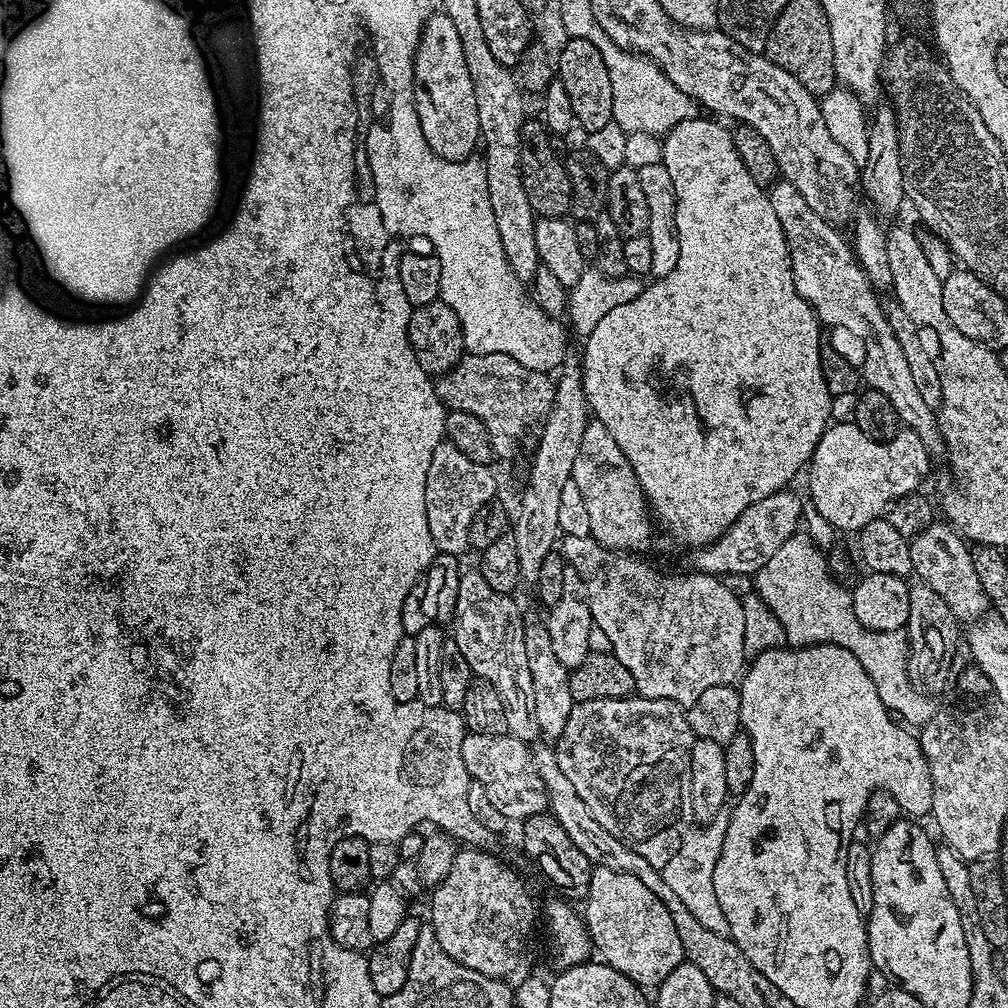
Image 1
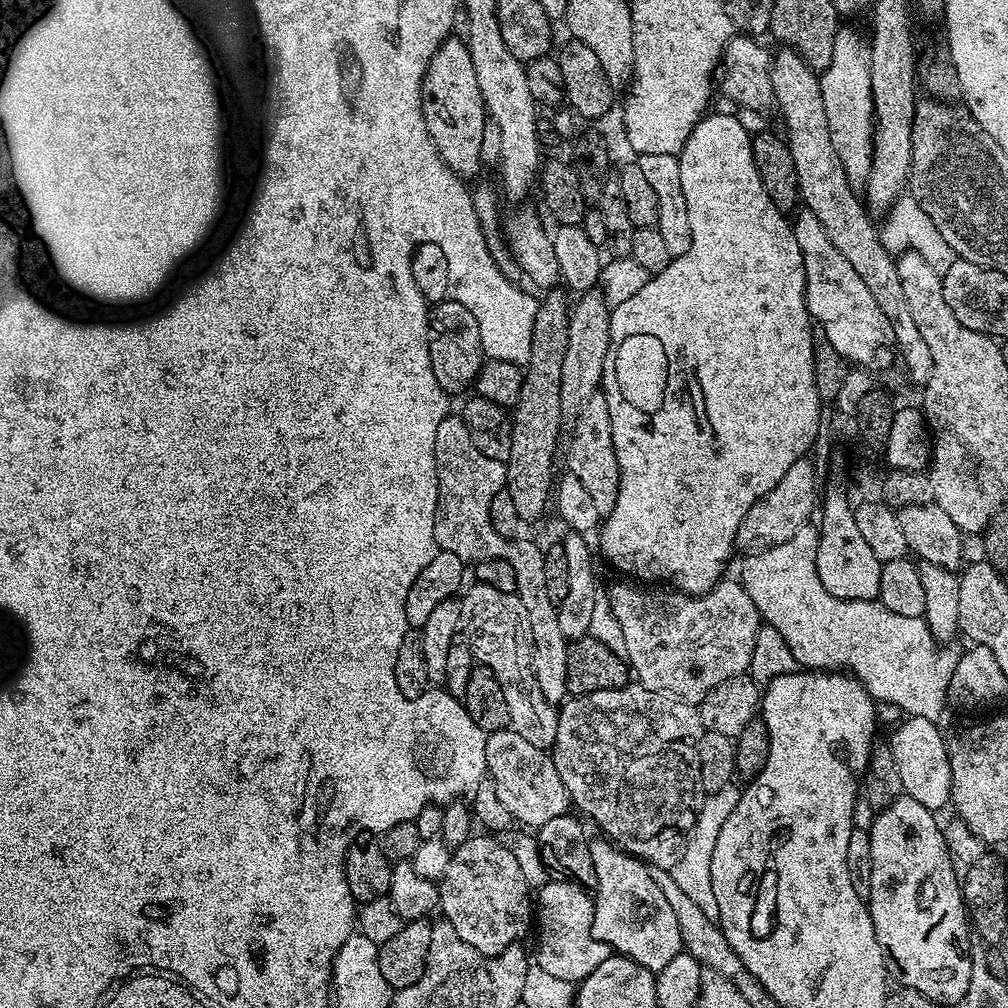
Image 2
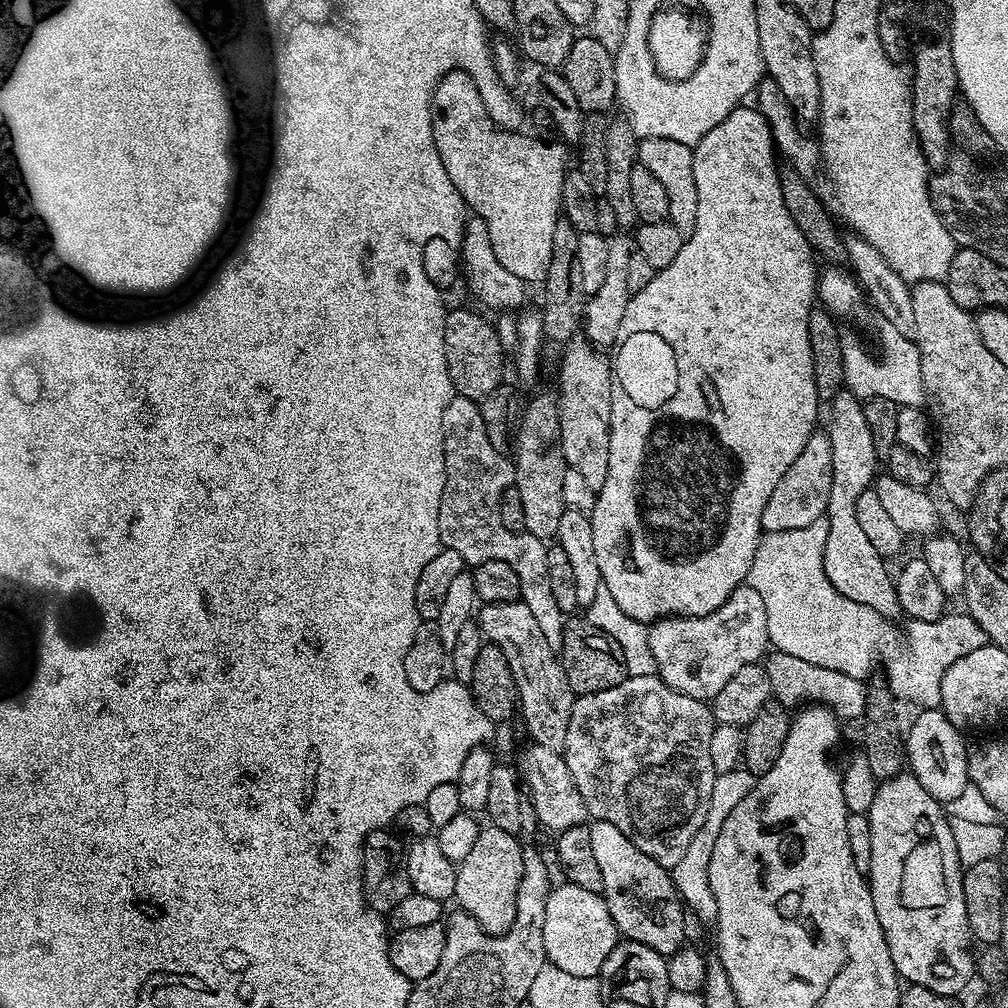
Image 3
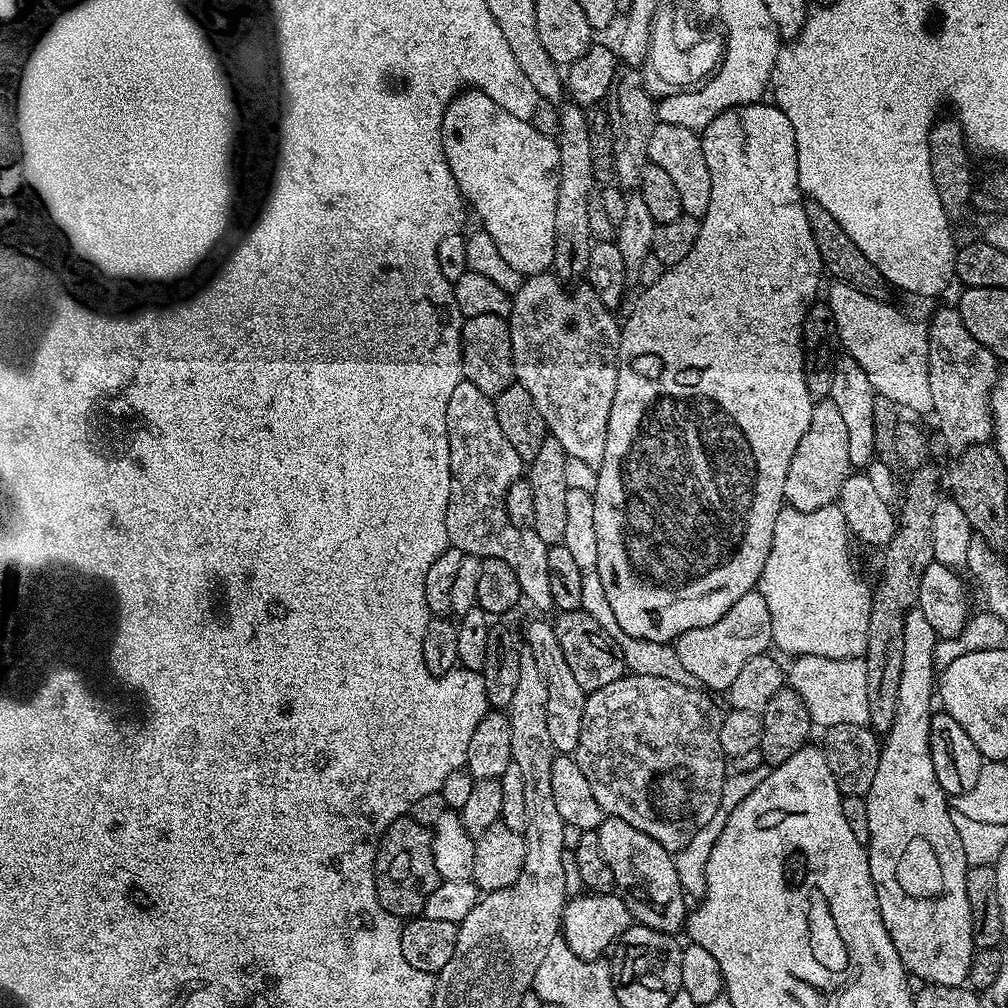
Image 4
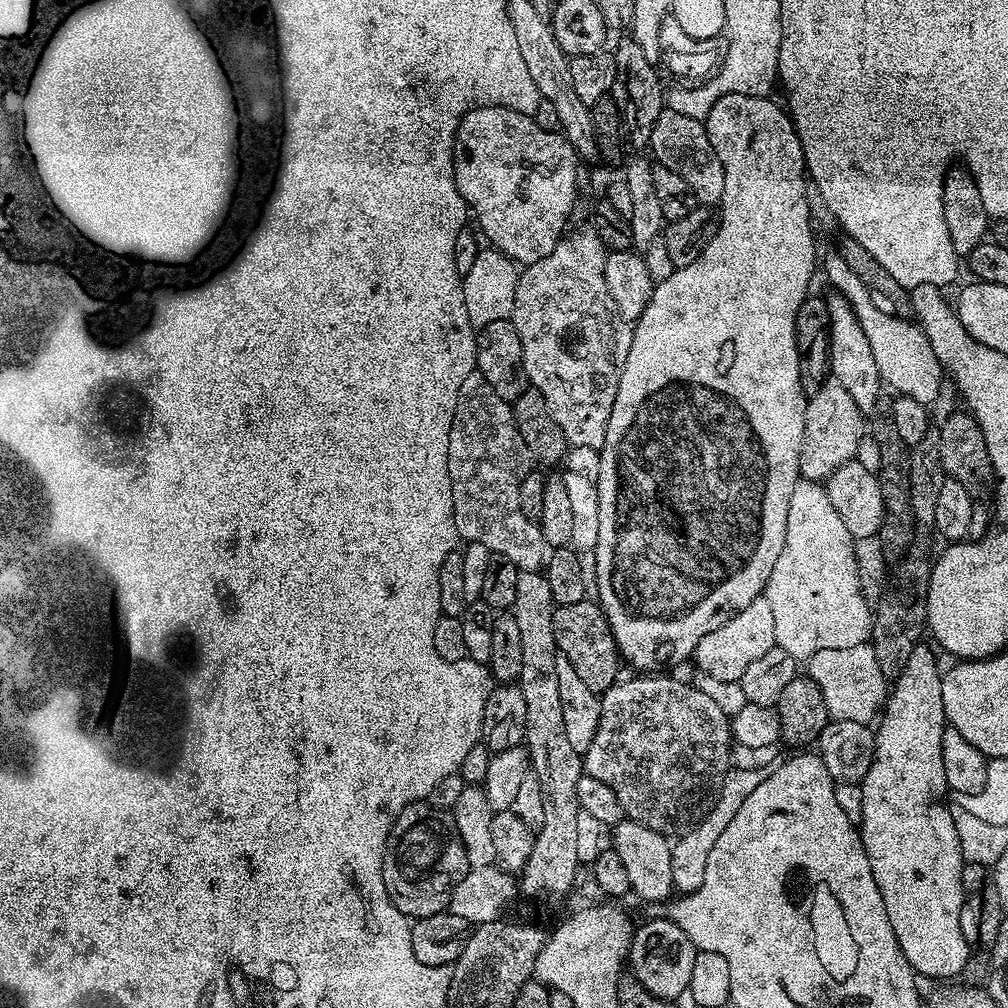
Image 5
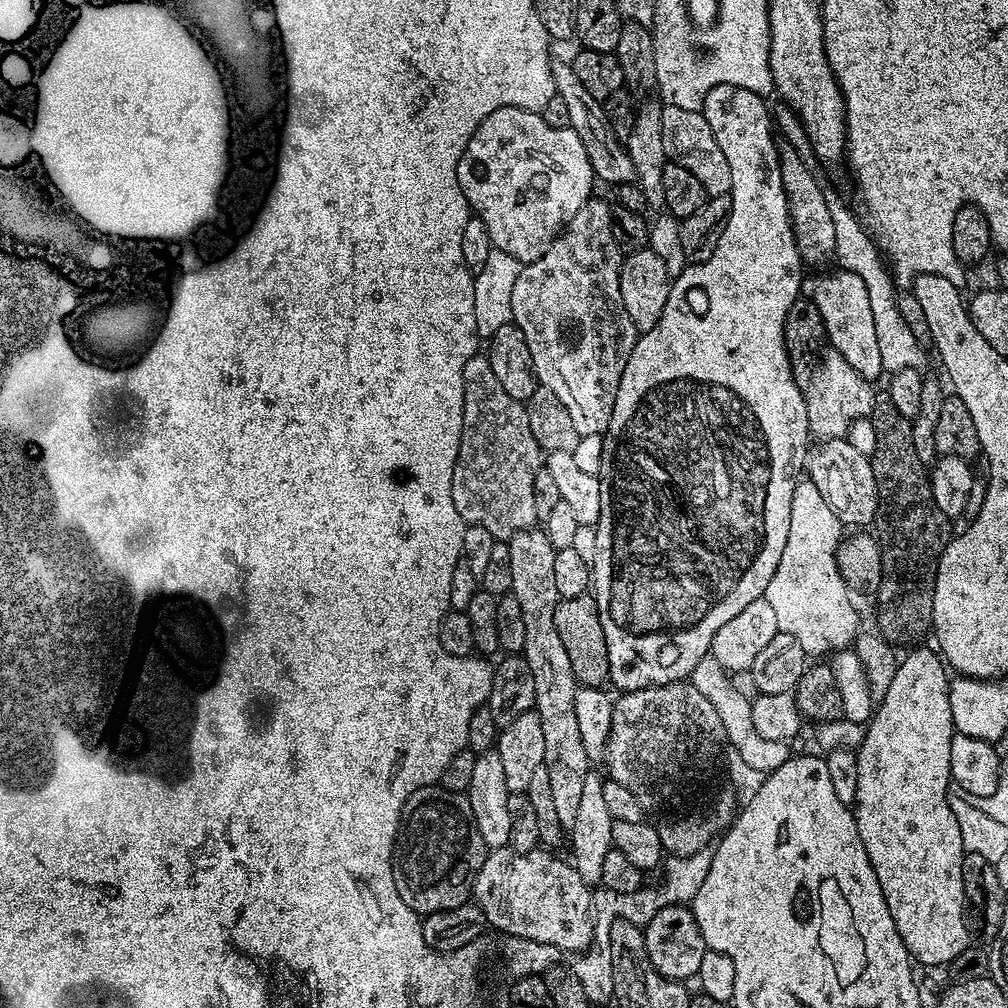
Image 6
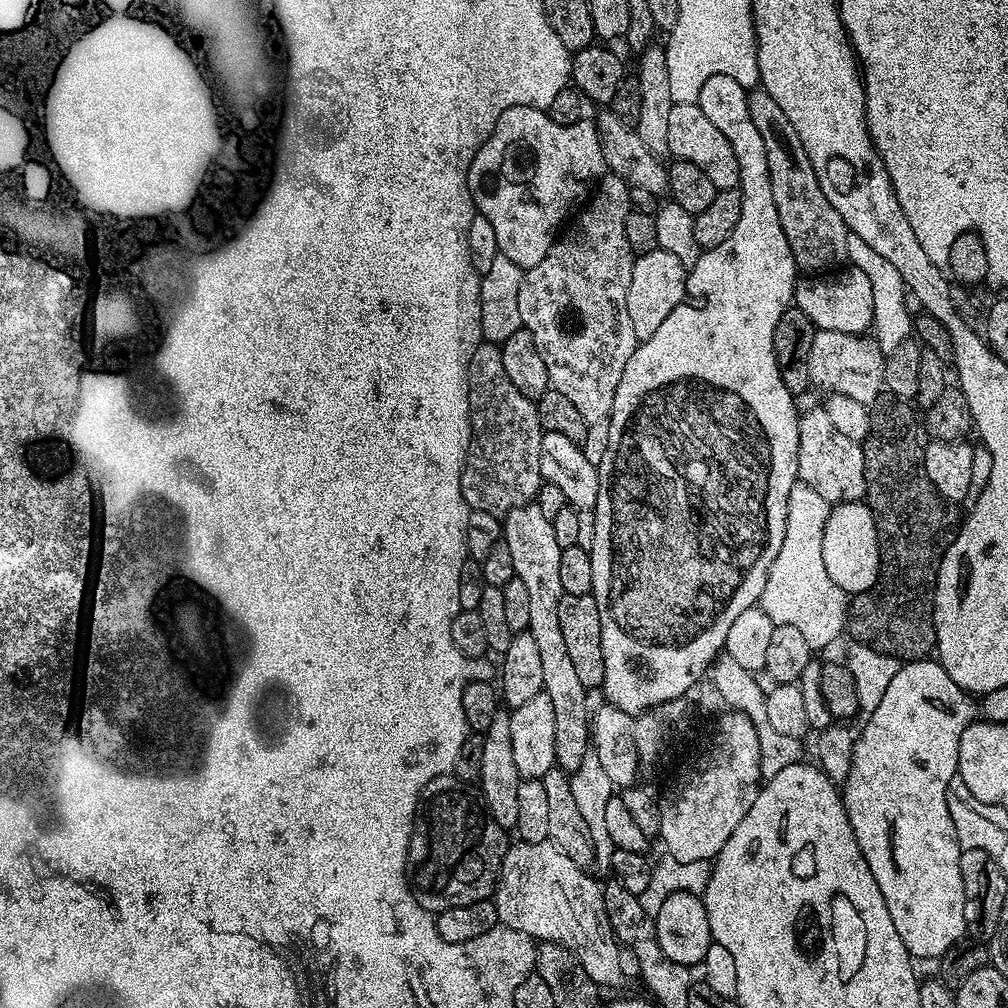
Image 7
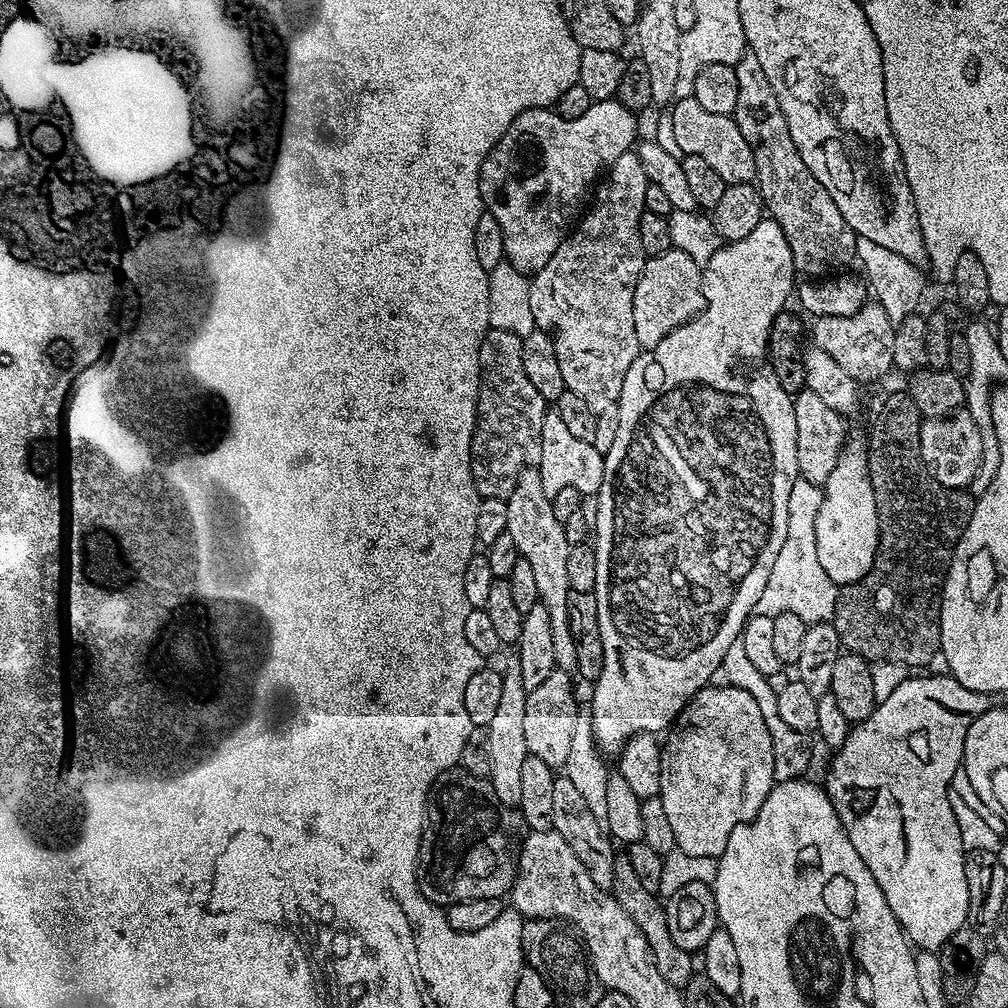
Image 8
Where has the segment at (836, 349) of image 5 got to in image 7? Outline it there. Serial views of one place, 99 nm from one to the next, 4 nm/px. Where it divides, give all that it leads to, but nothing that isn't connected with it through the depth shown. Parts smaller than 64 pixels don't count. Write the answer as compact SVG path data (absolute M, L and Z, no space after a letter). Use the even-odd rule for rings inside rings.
M844 266L827 274L808 274L797 279L794 304L821 332L834 330L842 334L859 336L871 329L874 318L873 287L870 286L866 274L853 266Z

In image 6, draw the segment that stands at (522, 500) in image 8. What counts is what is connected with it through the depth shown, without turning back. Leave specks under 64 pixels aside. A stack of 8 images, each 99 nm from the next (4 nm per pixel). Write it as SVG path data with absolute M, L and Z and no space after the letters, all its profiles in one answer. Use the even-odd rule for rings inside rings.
M543 527L527 528L514 534L507 541L510 550L510 571L514 582L511 595L518 598L518 606L522 606L522 623L526 625L526 642L524 643L524 661L530 666L530 674L534 674L534 710L542 722L542 738L546 742L546 774L550 774L550 796L554 798L554 811L558 813L560 827L571 830L577 817L577 809L581 799L582 786L590 773L590 761L586 754L586 746L582 746L582 734L578 731L578 717L574 714L574 694L577 682L574 670L570 670L570 658L562 647L562 638L558 638L558 630L554 627L554 610L560 600L558 589L554 586L554 554L556 547L546 538Z

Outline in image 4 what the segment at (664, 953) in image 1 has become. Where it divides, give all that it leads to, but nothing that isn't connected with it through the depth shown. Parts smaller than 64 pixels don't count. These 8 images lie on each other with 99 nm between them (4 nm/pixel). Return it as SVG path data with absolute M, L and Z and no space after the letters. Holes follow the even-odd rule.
M605 816L599 828L595 829L598 834L598 846L602 846L602 858L606 858L606 866L610 866L610 874L614 874L616 883L615 891L623 897L629 910L632 912L633 921L637 924L645 924L659 932L679 933L686 924L686 893L680 884L676 861L673 853L667 852L650 834L642 834L642 830L637 830L630 826L630 822L622 822L622 818Z

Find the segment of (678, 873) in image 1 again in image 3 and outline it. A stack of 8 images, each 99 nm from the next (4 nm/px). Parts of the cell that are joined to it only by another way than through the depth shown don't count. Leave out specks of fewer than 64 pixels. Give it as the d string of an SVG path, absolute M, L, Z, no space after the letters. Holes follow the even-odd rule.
M738 766L729 772L722 772L717 775L714 782L714 794L710 798L710 810L706 810L706 822L698 826L698 834L690 838L690 846L686 846L684 863L680 865L678 872L688 879L688 896L686 892L686 908L692 912L708 926L715 925L718 916L718 902L714 902L714 890L710 890L710 858L714 855L714 842L718 842L718 834L722 831L722 826L726 818L730 818L730 810L754 790L758 776L751 772L749 768Z

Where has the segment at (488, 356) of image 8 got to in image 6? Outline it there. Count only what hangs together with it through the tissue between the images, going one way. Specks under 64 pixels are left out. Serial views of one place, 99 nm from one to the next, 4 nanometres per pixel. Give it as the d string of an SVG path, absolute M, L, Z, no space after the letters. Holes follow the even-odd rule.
M477 354L470 358L470 362L466 362L466 370L462 370L462 382L464 383L464 409L462 410L462 434L458 446L458 458L454 462L454 478L452 479L454 506L458 506L458 514L464 519L465 525L483 526L486 530L490 530L490 534L498 542L507 542L514 534L527 528L537 527L538 521L534 510L534 478L542 468L542 453L538 442L534 442L534 434L530 434L527 407L521 401L510 398L510 394L506 394L506 389L498 383L498 377L494 375L494 370L490 367L487 355Z

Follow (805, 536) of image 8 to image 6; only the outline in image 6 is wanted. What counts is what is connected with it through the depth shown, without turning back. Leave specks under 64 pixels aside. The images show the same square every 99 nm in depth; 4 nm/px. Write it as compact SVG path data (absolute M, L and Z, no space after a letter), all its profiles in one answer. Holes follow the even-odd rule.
M807 478L801 479L794 486L794 498L790 498L790 534L786 534L786 550L782 550L782 558L778 561L778 570L774 570L774 578L766 582L763 599L770 602L775 616L780 623L780 631L793 636L802 646L806 654L812 652L820 658L823 652L835 654L847 649L861 631L860 616L852 605L854 599L848 584L842 578L836 561L836 551L840 549L842 525L838 514L830 510L830 502L822 498L818 486Z

